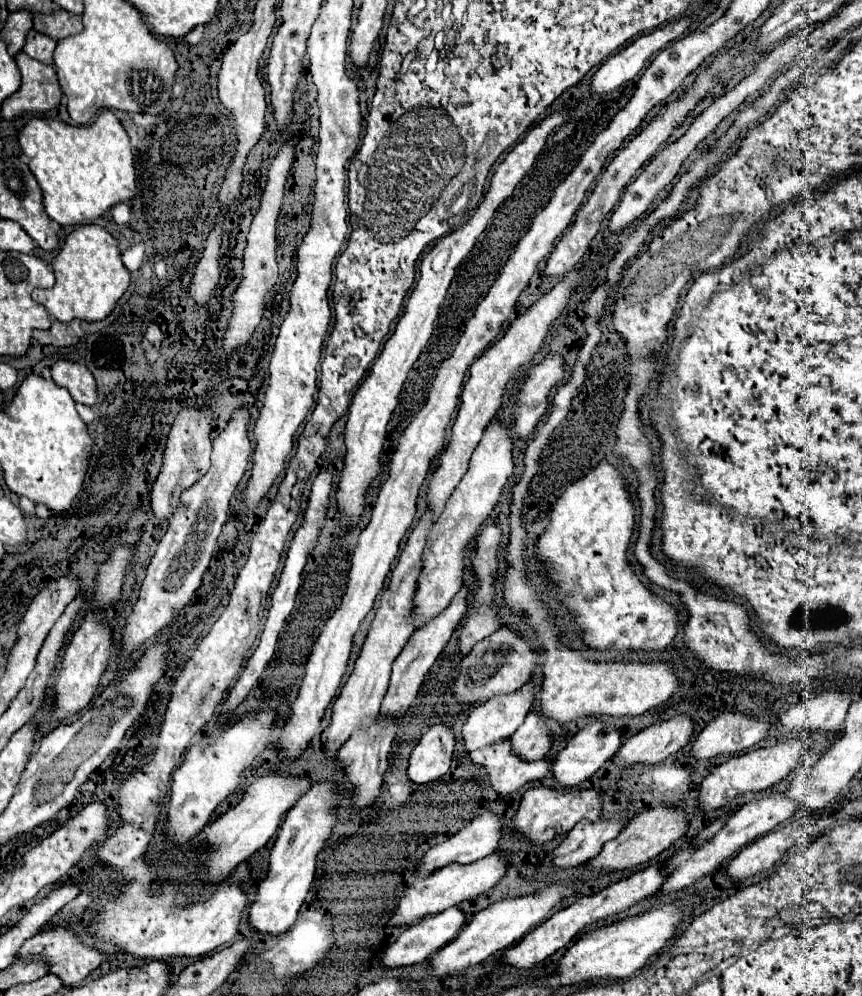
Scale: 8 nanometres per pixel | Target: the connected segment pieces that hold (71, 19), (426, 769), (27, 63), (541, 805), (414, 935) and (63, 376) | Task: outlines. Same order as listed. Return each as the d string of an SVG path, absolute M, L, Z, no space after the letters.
M56 10L54 14L36 14L34 16L34 30L40 34L50 36L52 40L62 40L64 36L74 36L76 32L82 32L82 20L76 14Z
M438 724L432 726L418 746L412 750L410 756L410 766L406 770L410 782L414 784L430 784L444 776L450 768L452 762L452 752L454 752L454 734L448 726Z
M24 52L16 56L16 64L22 72L22 86L14 96L10 96L4 102L2 106L4 120L14 122L24 114L44 116L46 112L58 108L62 90L54 68L40 64L38 60L26 56Z
M544 786L530 788L524 792L520 808L512 820L512 830L522 834L530 844L542 846L552 842L556 836L570 832L580 820L598 820L602 810L602 796L596 790L548 790Z
M454 906L454 908L448 908L448 910L440 912L440 914L422 918L420 922L408 926L408 928L396 938L396 942L386 948L386 952L384 952L382 958L380 958L380 964L386 966L386 968L406 968L406 966L414 966L414 964L424 962L426 958L430 958L432 954L436 954L436 950L442 950L450 940L456 938L456 934L462 930L464 920L466 920L464 914L462 914L456 906Z
M60 360L56 364L52 364L50 368L52 380L58 386L68 388L70 396L86 406L94 406L98 400L96 394L96 380L92 376L92 372L76 362L68 362L68 360Z

